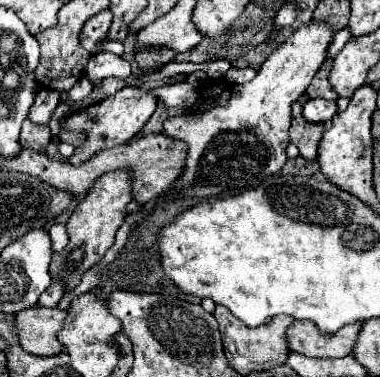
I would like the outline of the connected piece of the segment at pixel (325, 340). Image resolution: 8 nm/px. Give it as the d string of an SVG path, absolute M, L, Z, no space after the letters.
M293 322L287 330L287 346L291 352L311 358L343 358L351 354L359 330L361 326L343 326L335 334L323 334L309 322Z

